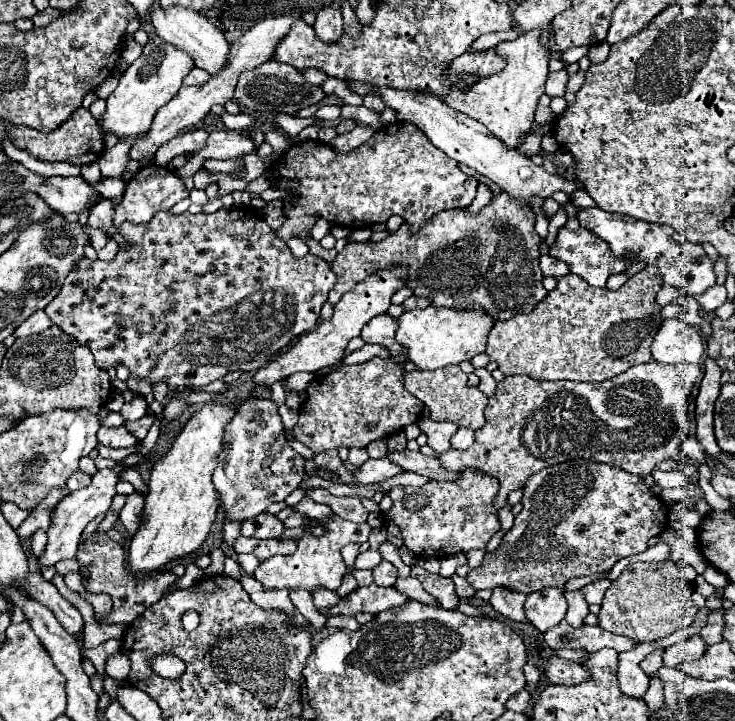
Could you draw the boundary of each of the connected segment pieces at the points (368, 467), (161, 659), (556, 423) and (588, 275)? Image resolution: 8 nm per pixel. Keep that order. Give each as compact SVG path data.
M386 458L368 460L366 464L362 464L360 468L356 468L352 472L352 476L354 476L356 482L348 484L348 486L350 488L362 488L362 486L368 486L368 484L378 484L378 482L384 482L384 480L392 478L398 472L402 472L402 468L396 466L396 464L392 464Z
M162 654L162 656L154 656L150 660L152 670L164 678L178 678L184 672L184 662L176 656L170 654Z
M658 362L636 364L624 374L604 382L548 382L532 380L530 376L506 376L498 382L494 396L488 398L486 424L476 432L476 442L466 452L448 450L440 456L440 462L450 472L462 468L476 468L500 482L500 490L494 500L494 510L504 508L506 498L512 490L524 488L526 480L546 466L554 466L566 460L586 458L594 462L604 462L608 466L622 468L636 476L646 476L656 470L656 466L668 458L680 456L680 446L688 436L688 398L692 386L700 376L698 364L676 364L664 366Z
M572 202L566 204L566 212L568 212L568 222L560 228L558 232L558 238L556 238L556 244L550 248L550 256L556 256L560 260L564 260L570 268L572 274L584 278L590 286L598 286L598 288L604 288L608 276L612 274L620 274L622 270L626 270L626 264L622 260L618 260L610 248L608 248L608 242L600 240L598 236L594 236L590 230L582 228L578 224L578 220L574 218L574 214L578 212L578 206L574 206Z

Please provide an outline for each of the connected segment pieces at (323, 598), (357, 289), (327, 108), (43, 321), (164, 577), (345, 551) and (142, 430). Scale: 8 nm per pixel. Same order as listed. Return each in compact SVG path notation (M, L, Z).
M324 588L316 590L316 592L312 594L312 598L314 598L314 606L316 606L318 610L328 610L328 608L336 606L338 600L342 600L336 592L332 592L332 590L324 590Z
M386 268L386 270L380 270L376 276L370 276L366 278L364 282L358 282L350 292L346 292L340 302L334 306L334 316L328 320L328 322L320 322L316 328L312 328L310 332L302 334L288 350L282 352L280 358L272 360L266 368L258 370L254 374L254 384L260 384L260 386L272 386L274 382L281 380L286 383L286 376L294 374L294 372L318 372L320 368L324 366L332 366L336 364L342 356L344 356L344 350L348 346L348 342L354 338L354 336L360 336L360 330L362 326L378 316L378 314L386 314L388 306L392 304L390 298L392 294L402 288L402 280L406 276L406 270L404 268Z
M324 104L316 110L314 118L318 120L336 120L340 116L340 106L330 106L330 104Z
M38 310L34 312L28 320L24 320L16 330L14 330L14 336L16 338L26 338L26 336L32 336L32 334L40 334L44 332L48 326L50 326L50 318L46 316L44 310Z
M100 534L100 536L90 536L84 544L80 544L78 548L78 556L80 560L80 572L84 568L88 568L90 572L90 582L86 584L86 590L90 592L106 592L112 596L112 612L108 614L108 618L98 618L96 620L100 624L122 624L122 626L130 626L132 620L136 620L136 616L140 616L146 608L150 608L152 604L156 604L162 598L162 592L166 586L170 586L176 576L172 572L160 572L148 578L140 578L136 574L132 574L126 566L126 554L124 548L114 542L108 534Z
M346 544L346 546L342 548L342 558L344 558L344 562L346 562L348 572L354 570L354 560L356 560L356 556L358 556L358 544Z
M146 414L146 416L142 416L140 420L136 420L136 422L130 422L130 424L126 424L126 428L132 432L132 434L136 434L136 436L140 436L140 440L148 434L148 430L150 430L150 426L152 426L152 422L154 422L154 416L150 416L150 414Z

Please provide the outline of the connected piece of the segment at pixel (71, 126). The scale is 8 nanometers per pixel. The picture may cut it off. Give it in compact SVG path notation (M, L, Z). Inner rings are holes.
M82 106L64 124L60 124L60 128L56 132L50 132L50 134L42 134L38 130L28 128L28 126L8 124L6 120L4 120L4 128L8 130L8 138L10 138L10 142L16 148L26 150L28 154L36 156L38 160L46 160L46 162L70 162L70 164L82 166L82 164L90 164L97 161L104 152L104 140L102 140L98 122Z

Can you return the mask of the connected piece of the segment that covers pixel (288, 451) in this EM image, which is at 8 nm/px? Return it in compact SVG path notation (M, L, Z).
M248 398L238 408L224 434L224 452L220 466L212 476L218 490L224 518L230 522L244 522L262 514L270 504L282 502L302 482L304 458L288 444L284 436L282 418L274 400Z

